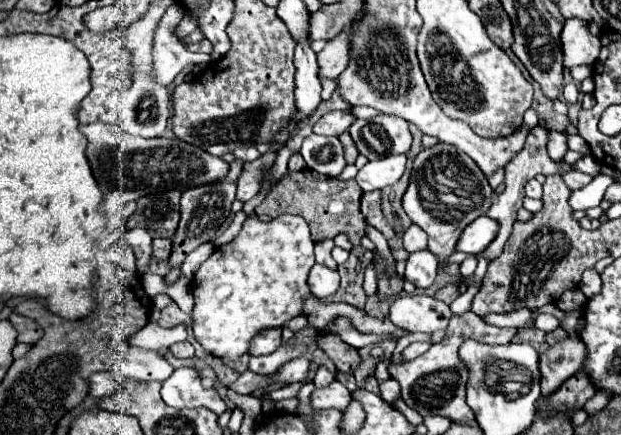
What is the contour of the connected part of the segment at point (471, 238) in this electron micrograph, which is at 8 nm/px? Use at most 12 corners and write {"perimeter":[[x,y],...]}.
{"perimeter":[[487,215],[465,227],[457,251],[483,253],[499,223]]}

